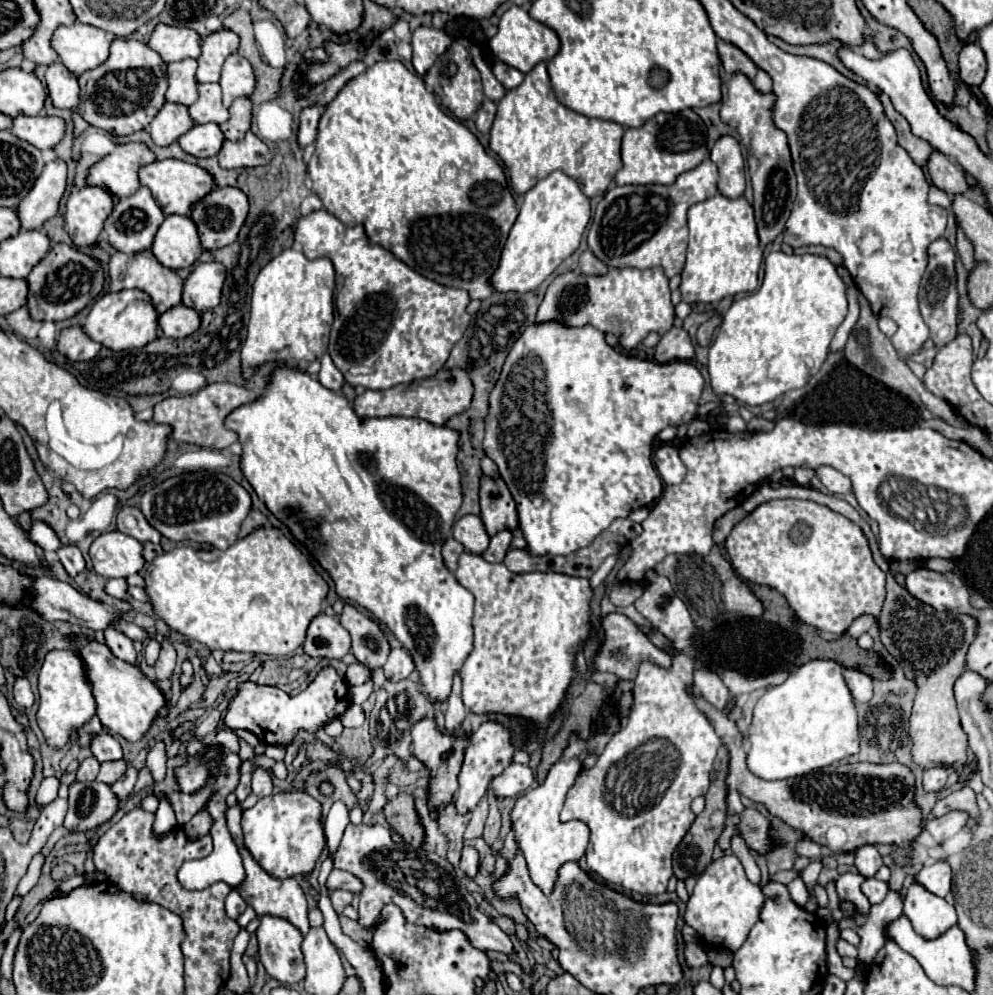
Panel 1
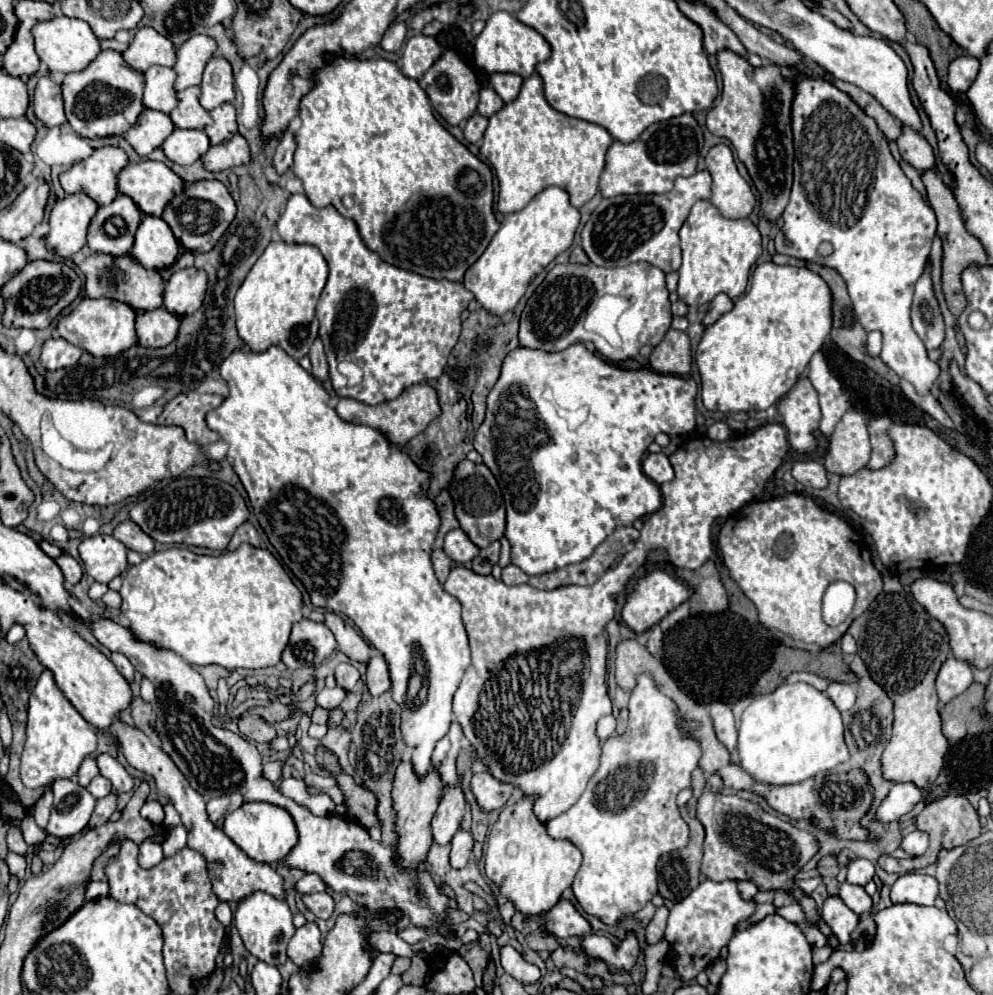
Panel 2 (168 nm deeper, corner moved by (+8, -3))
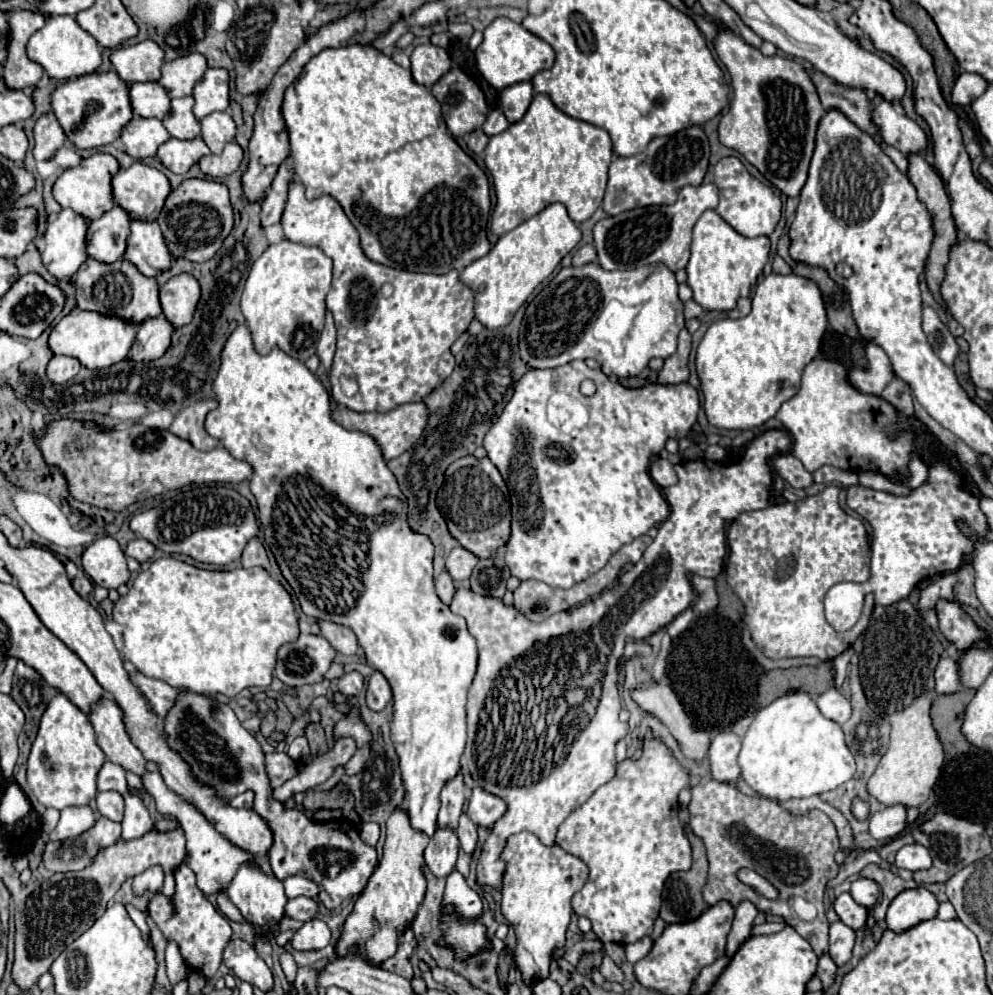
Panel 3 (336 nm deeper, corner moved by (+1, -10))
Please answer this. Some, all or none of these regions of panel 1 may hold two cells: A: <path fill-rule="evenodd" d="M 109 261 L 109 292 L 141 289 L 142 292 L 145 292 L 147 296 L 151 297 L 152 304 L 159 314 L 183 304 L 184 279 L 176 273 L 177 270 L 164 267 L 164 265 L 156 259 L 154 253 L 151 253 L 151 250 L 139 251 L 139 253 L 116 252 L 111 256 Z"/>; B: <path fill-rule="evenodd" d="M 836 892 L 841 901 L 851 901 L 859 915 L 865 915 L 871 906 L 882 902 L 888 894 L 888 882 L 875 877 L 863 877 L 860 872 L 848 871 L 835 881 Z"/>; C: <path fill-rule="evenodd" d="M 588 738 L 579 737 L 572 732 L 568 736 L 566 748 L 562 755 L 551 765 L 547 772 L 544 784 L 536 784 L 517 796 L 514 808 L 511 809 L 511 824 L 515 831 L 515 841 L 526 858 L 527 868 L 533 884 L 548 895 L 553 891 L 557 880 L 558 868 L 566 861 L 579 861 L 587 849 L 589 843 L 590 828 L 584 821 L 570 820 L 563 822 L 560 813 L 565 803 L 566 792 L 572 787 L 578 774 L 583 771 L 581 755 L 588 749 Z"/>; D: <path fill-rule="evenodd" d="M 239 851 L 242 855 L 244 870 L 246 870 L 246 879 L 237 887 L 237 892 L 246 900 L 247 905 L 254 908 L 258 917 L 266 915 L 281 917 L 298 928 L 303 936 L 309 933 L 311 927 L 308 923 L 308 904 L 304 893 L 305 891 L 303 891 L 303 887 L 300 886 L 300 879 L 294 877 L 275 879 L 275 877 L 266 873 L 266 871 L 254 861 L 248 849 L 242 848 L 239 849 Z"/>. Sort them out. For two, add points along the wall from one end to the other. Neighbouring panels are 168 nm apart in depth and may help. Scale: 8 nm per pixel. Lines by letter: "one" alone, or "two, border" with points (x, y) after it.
A: one
B: two, border (867, 878), (860, 888), (871, 905)
C: one
D: one

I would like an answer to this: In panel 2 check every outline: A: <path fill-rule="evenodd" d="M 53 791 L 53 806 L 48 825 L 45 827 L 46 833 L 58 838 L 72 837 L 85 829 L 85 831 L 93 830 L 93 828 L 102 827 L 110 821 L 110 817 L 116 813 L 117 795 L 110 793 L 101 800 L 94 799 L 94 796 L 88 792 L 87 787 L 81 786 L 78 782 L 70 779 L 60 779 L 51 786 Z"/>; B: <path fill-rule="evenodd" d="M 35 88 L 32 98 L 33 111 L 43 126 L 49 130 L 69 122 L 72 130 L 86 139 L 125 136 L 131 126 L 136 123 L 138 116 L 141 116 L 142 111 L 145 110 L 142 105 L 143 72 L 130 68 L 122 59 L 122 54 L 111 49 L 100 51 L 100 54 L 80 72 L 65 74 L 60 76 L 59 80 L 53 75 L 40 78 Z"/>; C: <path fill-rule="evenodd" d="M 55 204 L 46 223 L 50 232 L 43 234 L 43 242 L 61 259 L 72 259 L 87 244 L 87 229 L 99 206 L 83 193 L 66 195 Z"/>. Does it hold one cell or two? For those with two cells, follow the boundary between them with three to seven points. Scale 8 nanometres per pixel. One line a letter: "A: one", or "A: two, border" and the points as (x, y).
A: two, border (97, 800), (85, 824), (85, 828)
B: two, border (59, 79), (62, 104), (67, 121)
C: one

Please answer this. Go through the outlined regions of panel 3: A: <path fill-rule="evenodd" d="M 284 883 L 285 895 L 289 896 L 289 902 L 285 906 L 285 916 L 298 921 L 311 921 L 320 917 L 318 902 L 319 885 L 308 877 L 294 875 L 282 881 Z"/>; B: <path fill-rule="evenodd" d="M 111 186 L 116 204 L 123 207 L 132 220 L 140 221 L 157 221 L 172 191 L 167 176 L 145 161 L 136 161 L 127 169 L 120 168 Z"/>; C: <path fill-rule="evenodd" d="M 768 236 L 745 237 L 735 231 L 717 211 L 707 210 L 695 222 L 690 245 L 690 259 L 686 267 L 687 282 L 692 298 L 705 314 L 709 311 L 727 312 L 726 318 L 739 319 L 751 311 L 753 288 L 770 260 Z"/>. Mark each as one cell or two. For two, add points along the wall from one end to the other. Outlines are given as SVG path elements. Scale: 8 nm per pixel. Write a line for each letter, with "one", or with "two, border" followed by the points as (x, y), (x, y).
A: two, border (289, 899), (303, 895), (317, 900)
B: one
C: two, border (750, 297), (740, 297), (734, 307), (727, 312)

